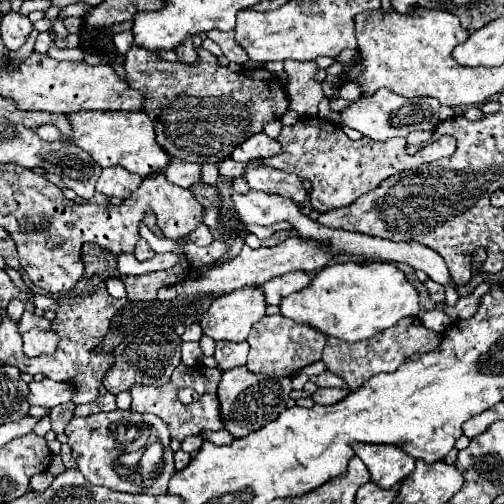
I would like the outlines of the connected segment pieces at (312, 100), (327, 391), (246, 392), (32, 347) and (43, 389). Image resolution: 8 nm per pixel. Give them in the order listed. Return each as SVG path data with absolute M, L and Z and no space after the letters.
M284 62L284 72L288 74L286 92L290 98L290 108L296 110L302 118L318 116L318 102L324 98L320 82L316 82L318 64L316 62Z
M318 388L318 390L312 394L312 400L314 400L316 404L330 406L330 404L336 404L336 402L344 400L348 394L350 394L348 388Z
M246 366L224 372L218 384L218 400L222 406L224 428L232 432L234 438L242 438L248 432L260 430L264 424L272 422L286 408L286 402L290 400L290 392L292 392L290 376L280 376L280 378L260 376L250 372Z
M32 328L22 338L24 338L24 354L26 356L52 354L60 344L60 336L54 330L42 330L42 328Z
M44 378L40 382L30 382L30 404L54 408L58 404L70 402L76 394L76 386L72 382L52 382L50 378Z

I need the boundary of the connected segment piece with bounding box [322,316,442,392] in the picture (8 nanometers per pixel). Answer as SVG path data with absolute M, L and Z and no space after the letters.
M408 316L408 318L400 320L400 324L388 328L388 332L380 332L380 336L374 336L372 340L362 340L360 344L344 344L344 340L328 338L328 342L324 346L322 362L326 364L326 368L332 374L340 376L350 386L352 392L356 392L374 374L380 374L380 372L396 372L398 366L404 360L408 360L414 354L432 352L432 350L438 348L440 342L442 342L442 334L424 328L418 318Z

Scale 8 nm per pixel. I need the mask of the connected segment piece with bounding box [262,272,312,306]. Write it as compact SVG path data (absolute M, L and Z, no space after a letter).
M290 272L284 276L276 276L272 278L268 284L264 284L264 292L266 292L266 302L278 306L282 302L282 298L300 292L304 288L308 288L312 284L312 278L306 272Z

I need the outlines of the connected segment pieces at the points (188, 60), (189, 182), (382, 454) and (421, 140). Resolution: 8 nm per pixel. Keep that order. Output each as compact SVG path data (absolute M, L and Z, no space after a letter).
M188 36L184 42L180 42L174 52L176 52L176 56L178 56L178 62L182 62L182 64L194 64L194 62L198 60L196 50L194 50L194 46L192 46L192 36Z
M172 158L168 168L162 172L164 176L168 176L172 184L182 188L192 188L196 182L202 182L202 164L190 164L190 162Z
M354 444L356 456L364 460L372 474L372 482L392 488L414 472L414 458L396 444Z
M417 131L411 132L408 134L406 140L407 144L410 145L423 145L428 143L431 140L433 131Z

